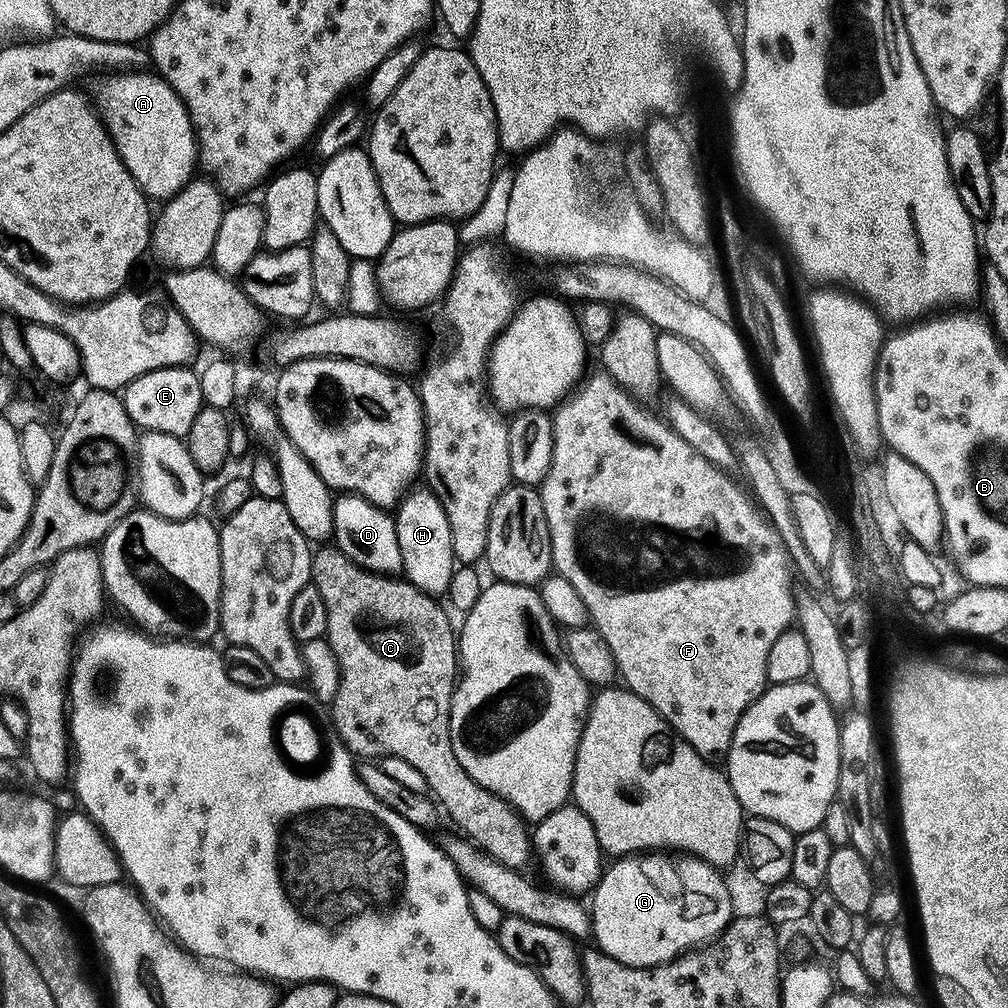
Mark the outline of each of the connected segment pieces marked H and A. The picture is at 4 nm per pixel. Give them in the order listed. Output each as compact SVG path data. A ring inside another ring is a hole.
M413 487L397 505L394 517L405 579L428 595L445 595L456 569L456 559L450 524L439 498L427 487Z
M121 70L97 80L90 96L126 170L149 201L169 200L188 185L198 168L196 130L186 106L159 74L148 70Z

